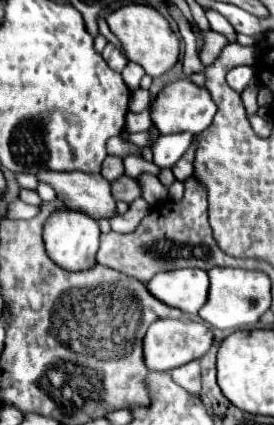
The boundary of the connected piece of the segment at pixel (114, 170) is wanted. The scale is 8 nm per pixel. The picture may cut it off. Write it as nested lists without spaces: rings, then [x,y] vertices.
[[[106,156],[104,158],[104,166],[102,166],[102,176],[108,182],[114,182],[116,178],[122,176],[122,158],[116,156]]]

